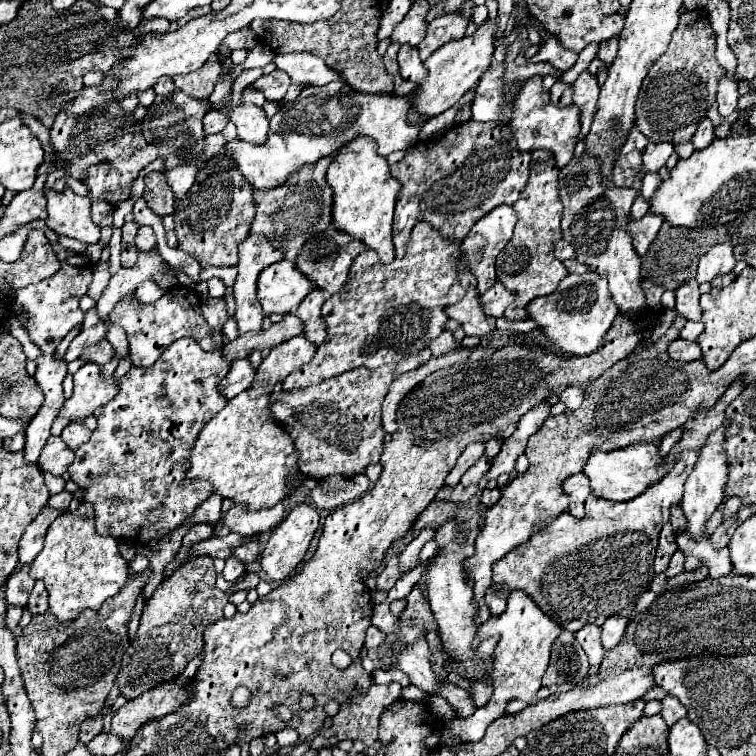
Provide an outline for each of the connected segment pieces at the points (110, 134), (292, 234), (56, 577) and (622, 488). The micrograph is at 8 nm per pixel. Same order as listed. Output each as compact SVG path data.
M110 100L104 108L92 108L84 114L68 114L60 112L54 120L54 126L50 130L50 144L58 154L58 166L52 166L46 190L64 190L66 174L74 176L76 180L84 180L88 174L88 168L100 162L108 162L120 172L120 188L116 192L106 192L106 202L116 204L130 198L130 188L138 174L158 158L158 148L154 144L148 144L142 134L142 122L134 118L134 112L126 112L118 102Z
M326 156L314 164L314 168L302 168L302 172L294 172L290 180L282 188L274 188L270 192L256 190L256 218L250 226L250 232L258 232L262 236L270 236L272 244L280 248L288 260L298 256L298 248L302 244L326 230L332 224L332 192L326 180L326 168L332 156Z
M82 502L78 510L66 512L48 528L44 548L30 568L34 580L42 580L50 594L50 612L60 620L76 620L86 608L100 610L104 600L116 596L126 584L130 570L118 550L118 542L100 536L94 528L94 506Z
M660 440L654 442L638 442L620 450L610 450L610 452L602 452L602 450L594 450L590 452L588 458L588 480L590 480L590 488L592 494L598 498L606 498L606 500L614 500L614 502L628 502L636 496L640 496L648 486L656 484L658 480L662 480L662 476L666 476L666 472L670 472L672 464L662 466L664 458L660 456Z

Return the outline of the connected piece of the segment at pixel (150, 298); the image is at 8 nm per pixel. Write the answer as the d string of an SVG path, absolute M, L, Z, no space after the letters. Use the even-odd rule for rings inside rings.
M146 280L146 282L142 282L136 288L136 300L142 300L142 304L156 302L162 294L164 294L164 290L156 282L152 282L152 280Z

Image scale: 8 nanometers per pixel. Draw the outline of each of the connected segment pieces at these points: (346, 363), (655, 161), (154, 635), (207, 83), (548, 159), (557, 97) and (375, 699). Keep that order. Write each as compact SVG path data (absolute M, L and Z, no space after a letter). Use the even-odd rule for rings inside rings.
M416 224L412 236L406 244L406 256L402 260L394 260L388 266L381 266L378 255L373 250L365 249L356 258L356 264L350 270L350 284L344 292L328 298L322 306L322 318L326 324L326 340L318 346L314 358L302 372L292 372L284 382L284 390L298 390L306 386L320 384L322 380L340 376L342 372L366 366L378 368L384 364L392 364L402 360L402 356L410 356L428 346L428 340L440 336L444 332L444 324L448 320L444 308L458 302L464 296L464 288L460 284L460 276L456 270L458 260L464 258L460 252L460 242L442 240L436 228L428 224Z
M650 142L644 150L644 170L658 172L660 166L666 164L674 146L670 142Z
M210 556L190 558L184 566L176 568L172 576L156 588L156 592L146 600L140 626L134 634L134 640L128 652L122 658L122 666L116 678L120 694L126 700L142 696L144 692L176 680L186 664L202 652L202 634L204 630L222 618L222 610L228 604L230 594L236 590L256 588L258 574L248 574L244 582L238 582L228 592L216 588L216 570Z
M210 56L210 60L202 66L202 70L190 72L186 76L176 76L174 84L192 98L208 98L212 94L218 76L220 76L220 58Z
M534 150L532 152L530 180L522 192L522 200L514 204L518 214L518 224L514 228L512 240L506 248L498 254L496 260L496 274L498 280L516 296L516 300L506 308L506 320L524 320L526 318L526 304L538 296L552 294L560 280L568 274L564 264L554 256L554 244L562 238L562 202L558 196L558 166L554 164L554 156L548 150Z
M558 78L558 82L550 88L550 94L552 94L554 106L566 106L572 102L572 84Z
M372 684L366 694L356 696L340 706L338 714L330 720L332 734L338 740L362 740L366 746L372 746L378 740L380 714L388 704L400 698L400 694L400 684Z

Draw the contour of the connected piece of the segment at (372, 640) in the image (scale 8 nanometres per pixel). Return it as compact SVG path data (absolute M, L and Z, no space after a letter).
M368 628L368 634L366 634L366 642L364 642L364 648L378 648L382 642L386 640L386 634L380 632L378 628Z

